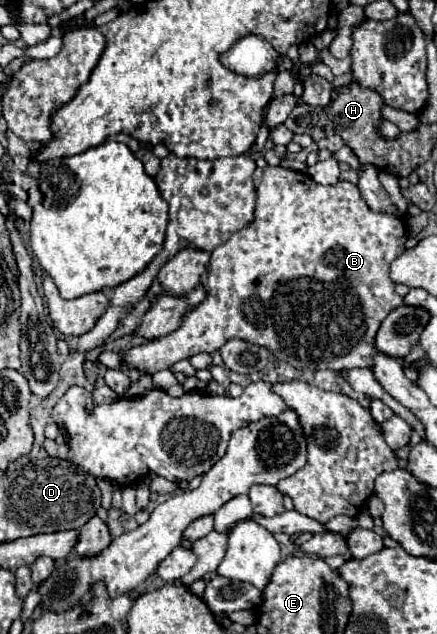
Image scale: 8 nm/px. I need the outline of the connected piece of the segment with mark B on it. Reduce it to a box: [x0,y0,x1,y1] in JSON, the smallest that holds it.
[123,166,407,374]

